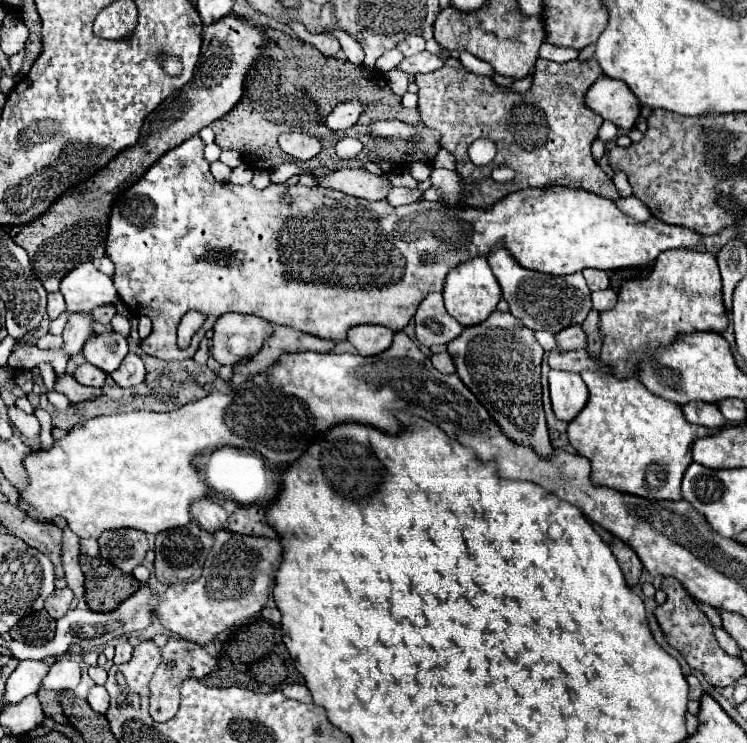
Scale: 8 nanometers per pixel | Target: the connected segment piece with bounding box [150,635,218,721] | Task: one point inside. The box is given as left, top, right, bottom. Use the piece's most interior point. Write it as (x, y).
(181, 659)

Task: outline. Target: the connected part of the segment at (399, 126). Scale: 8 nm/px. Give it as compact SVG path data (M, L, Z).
M376 121L374 125L370 125L370 131L380 137L400 137L400 139L410 139L414 135L414 127L402 121Z

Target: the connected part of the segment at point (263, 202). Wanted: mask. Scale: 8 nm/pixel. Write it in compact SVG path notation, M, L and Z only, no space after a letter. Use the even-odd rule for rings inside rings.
M198 135L190 137L188 141L184 141L182 145L170 149L168 153L162 155L162 159L158 159L134 185L130 185L122 195L118 195L118 201L114 201L114 211L110 211L110 221L108 221L108 237L106 237L106 257L110 257L110 261L116 267L116 275L114 275L114 285L118 289L118 295L122 297L122 301L128 305L128 309L136 315L148 315L152 319L152 333L142 339L140 349L146 355L164 359L164 361L172 361L172 359L190 359L196 349L198 343L202 341L204 333L208 329L214 327L216 319L222 317L224 313L242 313L242 315L254 315L254 317L262 317L264 321L276 323L276 325L288 325L294 329L300 329L304 333L310 335L318 335L322 339L346 339L346 329L360 325L360 323L374 323L374 325L384 325L390 327L392 331L402 331L408 321L414 317L420 301L432 293L432 291L442 291L444 289L444 279L448 275L450 269L454 269L456 265L468 261L468 257L478 257L478 255L488 255L490 251L494 251L494 247L506 247L510 251L510 255L526 269L534 269L540 273L550 273L550 275L570 275L570 273L578 273L586 267L594 267L594 269L620 269L620 267L636 267L636 265L648 265L652 263L662 251L666 249L680 249L680 247L696 247L700 245L702 235L690 231L690 229L682 229L682 227L670 227L664 221L658 221L656 217L650 217L646 223L638 223L636 219L628 217L626 213L622 213L614 201L600 197L596 193L590 191L574 191L568 187L546 187L546 189L524 189L524 191L514 191L510 195L506 195L502 201L498 201L498 205L492 205L490 209L478 209L478 207L448 207L444 203L430 203L430 201L418 201L418 203L410 203L410 205L402 205L402 207L392 207L386 199L384 201L364 201L358 197L350 197L344 195L340 191L334 189L326 189L326 187L304 187L304 185L274 185L270 183L266 189L254 189L252 185L234 185L234 183L218 183L210 169L208 169L208 161L204 159L204 149L206 145L202 143L202 139ZM282 193L290 193L292 195L292 203L290 205L282 205L278 201L278 197ZM190 309L196 309L200 313L206 315L206 321L202 325L202 329L192 337L192 343L188 349L178 349L176 347L176 327L182 319L182 315Z

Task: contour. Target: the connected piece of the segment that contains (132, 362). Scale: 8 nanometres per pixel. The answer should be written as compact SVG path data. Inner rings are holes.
M128 353L126 359L122 361L122 365L114 373L110 373L114 383L120 387L134 387L144 381L144 375L146 375L144 361L134 353Z

